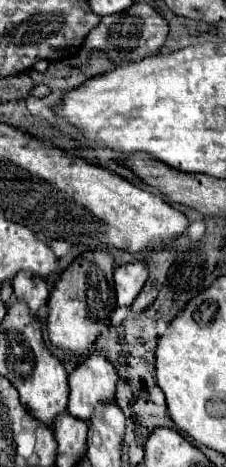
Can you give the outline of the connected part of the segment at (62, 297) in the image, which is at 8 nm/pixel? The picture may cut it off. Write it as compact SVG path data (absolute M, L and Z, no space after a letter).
M86 251L78 255L68 269L54 283L54 289L48 299L48 335L54 347L68 349L76 355L90 351L92 343L104 327L108 327L110 315L116 307L114 291L114 257L106 251Z

